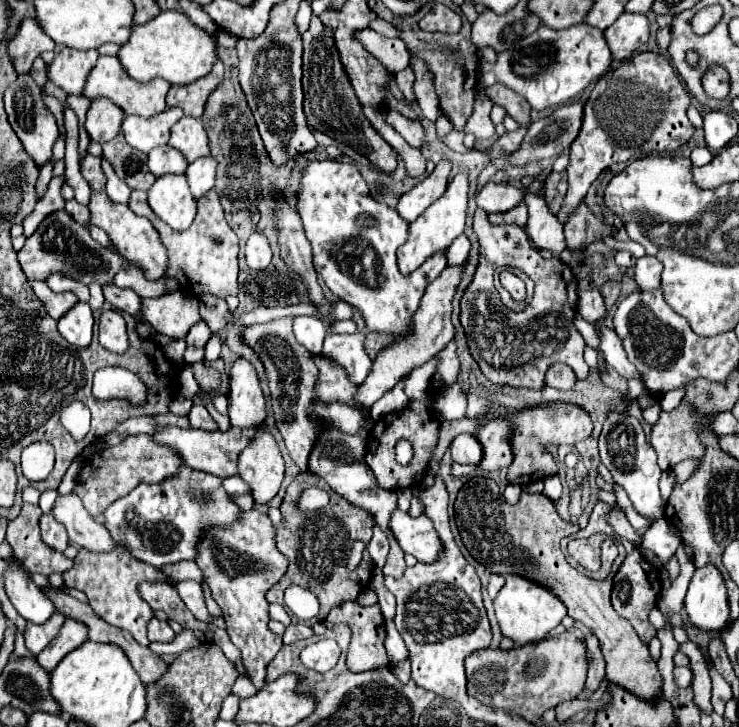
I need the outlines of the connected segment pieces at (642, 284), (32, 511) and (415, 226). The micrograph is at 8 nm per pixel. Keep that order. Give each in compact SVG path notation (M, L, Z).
M641 257L637 259L635 265L635 283L639 289L643 291L653 291L661 285L661 273L663 273L663 265L659 259L655 257Z
M23 503L19 517L9 521L7 541L13 547L15 557L19 557L25 569L31 573L51 575L71 569L73 563L71 559L43 543L39 533L39 517L41 517L39 505Z
M465 173L455 175L453 181L449 183L447 191L443 193L443 197L439 197L415 223L409 225L409 237L397 249L397 265L399 265L401 275L411 275L429 257L433 257L435 253L447 249L453 243L453 239L457 239L463 233L465 211L467 211L467 191L469 191L467 175Z

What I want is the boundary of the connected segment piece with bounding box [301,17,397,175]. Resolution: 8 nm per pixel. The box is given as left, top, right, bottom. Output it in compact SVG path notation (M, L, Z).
M319 17L311 19L311 27L303 33L303 91L305 91L305 115L311 127L317 131L337 139L339 143L353 147L357 153L367 157L375 167L383 173L391 175L397 169L397 153L389 143L381 139L375 127L363 115L359 99L355 99L355 91L351 91L351 83L347 83L347 73L343 73L343 65L339 63L339 53L331 41L331 31L319 23Z

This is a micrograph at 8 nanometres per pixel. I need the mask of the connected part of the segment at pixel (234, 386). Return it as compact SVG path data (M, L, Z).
M237 359L229 371L229 423L233 429L257 429L265 419L265 397L255 367Z

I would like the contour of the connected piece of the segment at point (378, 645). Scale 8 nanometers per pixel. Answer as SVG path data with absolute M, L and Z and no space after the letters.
M345 601L337 607L331 609L327 615L327 621L333 623L345 623L351 629L351 643L349 643L349 653L347 653L347 667L353 673L363 673L363 671L373 671L381 667L389 667L389 657L385 653L383 641L385 641L385 623L379 605L371 607L359 607L353 601Z

